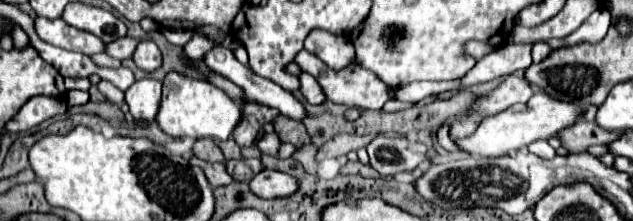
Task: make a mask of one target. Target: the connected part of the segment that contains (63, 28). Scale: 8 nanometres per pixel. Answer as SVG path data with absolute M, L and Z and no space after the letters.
M38 16L34 20L34 30L40 40L64 50L76 50L88 56L96 52L104 52L104 42L100 38L92 36L90 32L68 26L62 18L50 20L50 18Z

